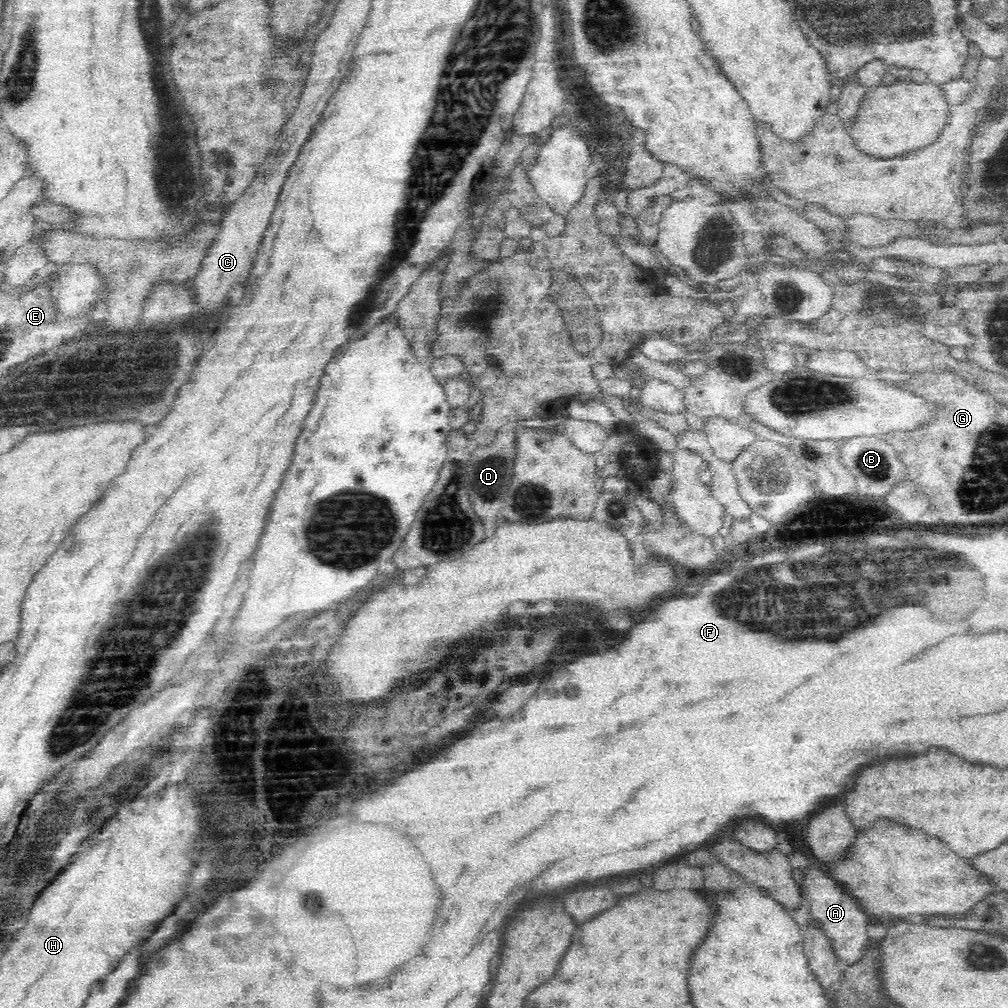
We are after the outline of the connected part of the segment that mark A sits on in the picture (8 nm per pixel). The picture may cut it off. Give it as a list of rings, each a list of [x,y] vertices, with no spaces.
[[[808,866],[802,872],[804,882],[801,887],[802,905],[808,906],[811,923],[816,924],[819,929],[831,940],[832,950],[836,953],[842,966],[855,963],[863,955],[863,946],[867,939],[868,917],[867,914],[859,907],[855,899],[846,894],[840,883],[833,876],[824,875],[822,870],[816,866]]]

